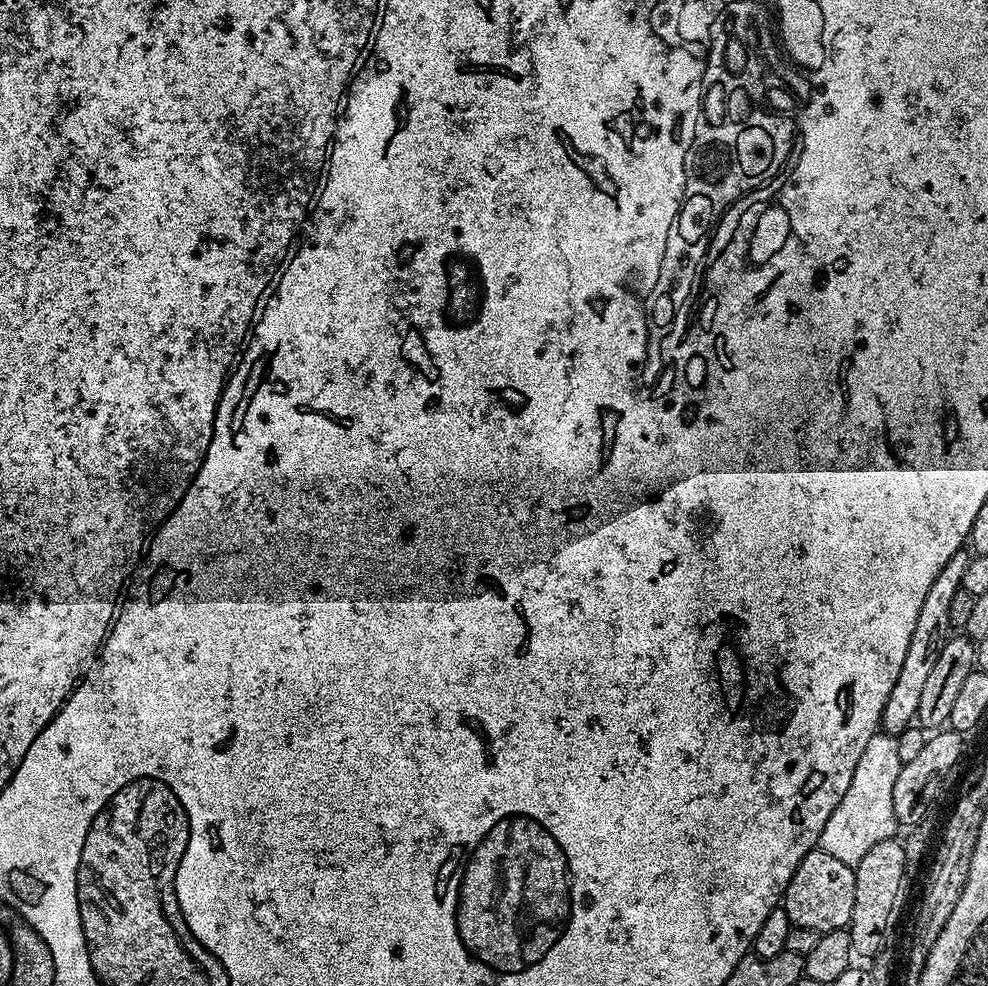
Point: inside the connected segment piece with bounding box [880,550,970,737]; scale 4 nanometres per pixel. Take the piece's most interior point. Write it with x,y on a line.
932,630

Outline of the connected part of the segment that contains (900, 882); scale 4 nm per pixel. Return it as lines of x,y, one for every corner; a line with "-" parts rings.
896,838
878,842
878,846
868,851
862,862
858,862
854,867
854,914
847,930
853,953
857,957
874,958
881,950
889,947
888,939
895,934
896,923
904,912
904,887
910,879
904,845

